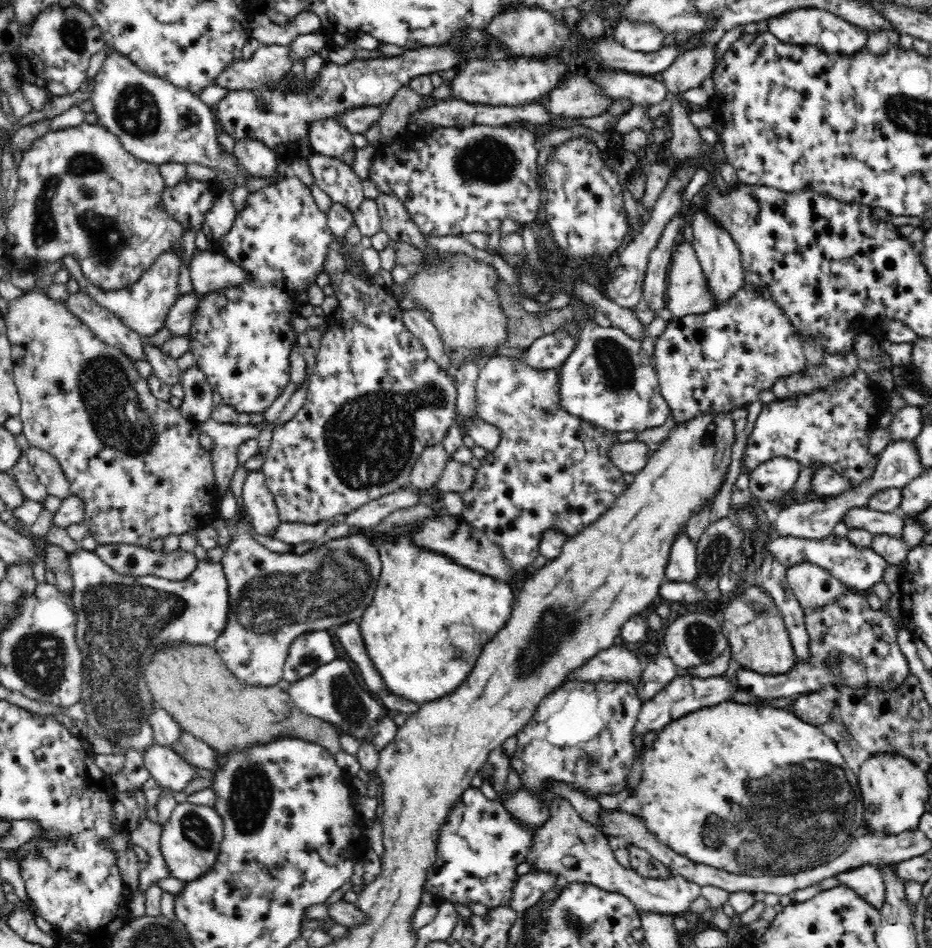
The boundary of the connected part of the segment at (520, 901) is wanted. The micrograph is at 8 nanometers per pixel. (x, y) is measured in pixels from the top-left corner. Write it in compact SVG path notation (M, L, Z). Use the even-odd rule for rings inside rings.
M544 872L523 874L517 879L509 898L509 906L517 913L522 914L530 906L534 906L548 890L554 886L566 886L564 877L556 877Z

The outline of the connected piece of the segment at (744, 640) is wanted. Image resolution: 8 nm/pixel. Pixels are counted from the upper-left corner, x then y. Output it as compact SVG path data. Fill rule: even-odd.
M749 584L740 598L731 598L723 612L723 630L732 648L732 658L741 668L760 674L784 674L795 666L797 657L786 631L782 611L773 596L768 593L759 585Z

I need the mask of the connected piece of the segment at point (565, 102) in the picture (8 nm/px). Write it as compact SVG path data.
M584 75L563 80L558 87L551 90L546 99L540 102L552 118L564 120L598 117L608 113L612 104Z

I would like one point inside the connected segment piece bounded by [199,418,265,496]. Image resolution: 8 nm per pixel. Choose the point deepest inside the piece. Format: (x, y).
(227, 438)

